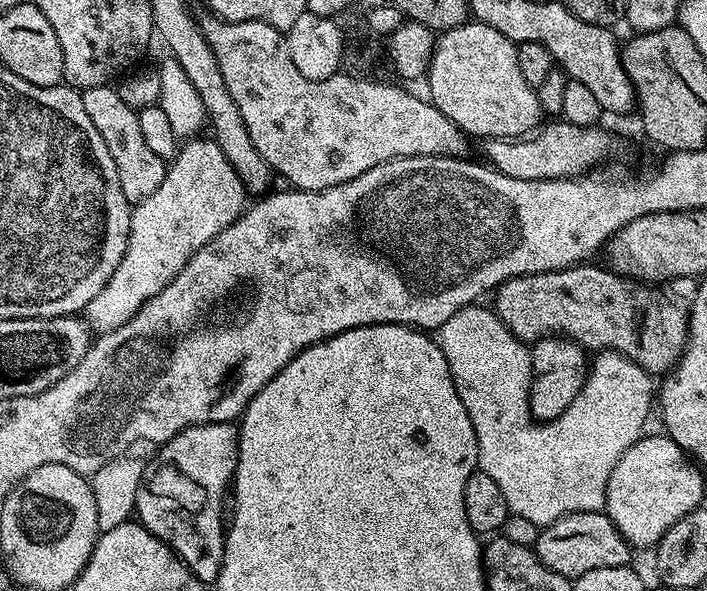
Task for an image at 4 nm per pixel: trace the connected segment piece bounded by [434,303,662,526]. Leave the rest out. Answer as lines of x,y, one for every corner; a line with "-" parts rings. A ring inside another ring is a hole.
475,303
458,310
458,314
446,318
446,322
442,322
442,326
434,332
438,350
442,350
450,366
458,398
462,398
462,406
466,406
466,414
470,414
474,438
478,438
479,471
490,474
491,480
502,490
511,515
521,515
539,526
553,524
559,516
571,512
601,511
606,504
606,482
610,478
610,470
618,466
618,458
622,458
622,454
626,454
626,450
630,450
630,446
634,446
634,442
638,442
645,433
661,431
659,419
648,420
648,411
654,408
653,377
630,358
617,352
601,351
597,355
600,357
591,361
578,398
566,406
562,415
548,421
552,426
552,448
484,448
484,436
492,436
492,432
496,432
496,436
500,436
500,432
512,432
512,436
516,436
516,432
524,432
524,428
532,432
532,424
528,424
532,417
532,354
529,345
509,332
491,307
480,307
479,303

